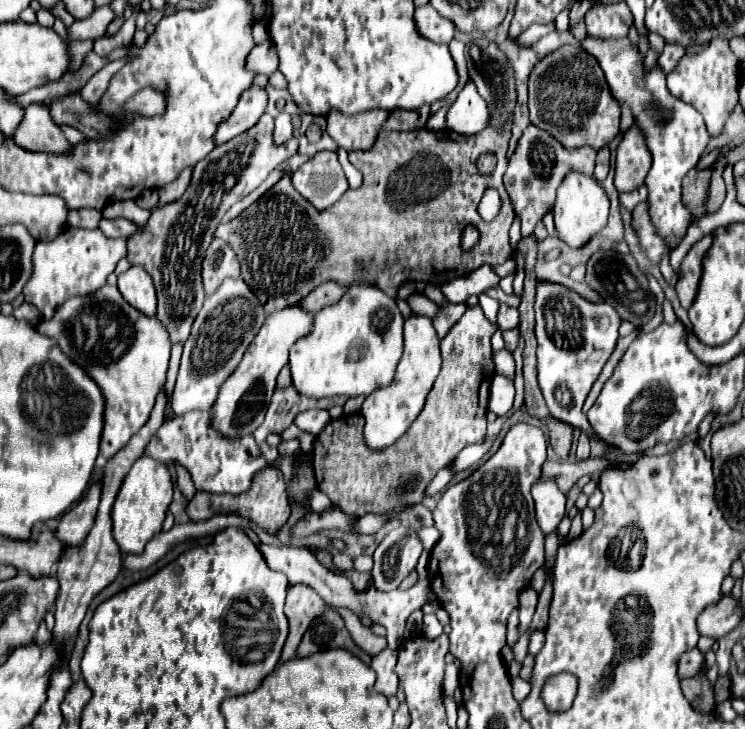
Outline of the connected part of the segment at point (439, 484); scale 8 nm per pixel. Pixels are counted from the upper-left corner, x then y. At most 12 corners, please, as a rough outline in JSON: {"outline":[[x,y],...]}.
{"outline":[[450,465],[428,483],[426,497],[440,493],[452,479]]}

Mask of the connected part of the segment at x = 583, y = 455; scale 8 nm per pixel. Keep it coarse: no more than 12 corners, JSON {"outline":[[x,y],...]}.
{"outline":[[580,435],[576,459],[584,461],[590,455],[588,435]]}

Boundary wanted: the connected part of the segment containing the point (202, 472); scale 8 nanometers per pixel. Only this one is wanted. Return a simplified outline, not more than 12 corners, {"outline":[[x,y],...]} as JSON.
{"outline":[[210,413],[164,421],[144,455],[182,463],[196,489],[242,493],[266,465],[254,437]]}

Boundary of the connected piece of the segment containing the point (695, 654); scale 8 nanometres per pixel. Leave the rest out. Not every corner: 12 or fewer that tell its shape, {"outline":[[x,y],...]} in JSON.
{"outline":[[686,651],[680,657],[680,677],[688,679],[702,671],[704,653]]}

